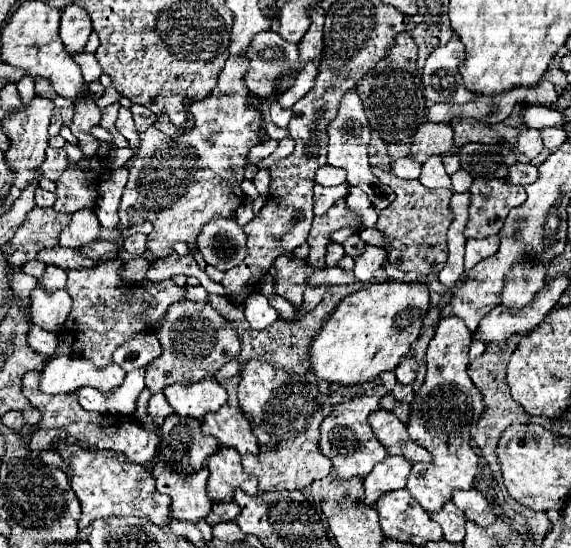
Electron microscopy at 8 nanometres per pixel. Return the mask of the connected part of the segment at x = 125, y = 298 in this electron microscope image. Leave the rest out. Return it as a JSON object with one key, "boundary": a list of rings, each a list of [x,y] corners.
{"boundary":[[[104,261],[92,269],[72,269],[68,271],[66,291],[72,297],[72,311],[64,321],[60,331],[60,341],[56,355],[80,355],[82,359],[92,361],[96,367],[106,367],[112,363],[112,351],[138,335],[140,331],[158,329],[164,321],[168,305],[182,301],[186,289],[178,287],[174,281],[142,281],[140,285],[126,283],[120,275],[122,261]]]}

